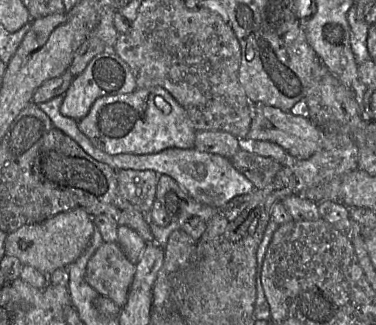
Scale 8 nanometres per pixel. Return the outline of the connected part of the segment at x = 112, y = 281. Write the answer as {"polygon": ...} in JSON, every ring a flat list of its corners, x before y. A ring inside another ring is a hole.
{"polygon":[[103,242,89,259,86,267,85,279,101,296,105,296,122,308,134,280,136,265,125,255,117,242]]}

